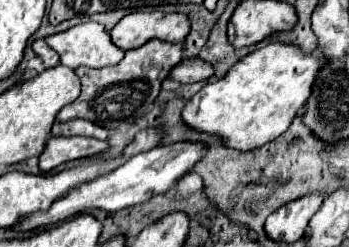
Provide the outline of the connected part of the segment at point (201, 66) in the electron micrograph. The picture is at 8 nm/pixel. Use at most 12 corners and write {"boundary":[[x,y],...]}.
{"boundary":[[183,59],[169,77],[195,83],[213,75],[213,65]]}

